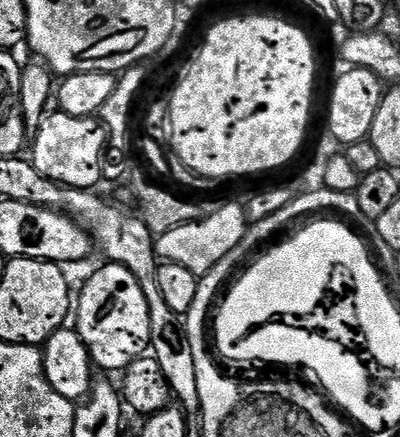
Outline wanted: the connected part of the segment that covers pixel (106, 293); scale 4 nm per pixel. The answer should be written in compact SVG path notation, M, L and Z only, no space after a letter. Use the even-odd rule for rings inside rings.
M104 262L85 282L74 304L74 327L82 342L86 342L93 365L104 374L123 373L149 351L150 307L137 278L126 266Z

